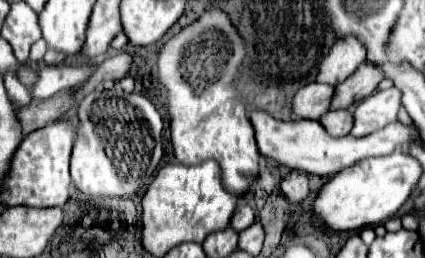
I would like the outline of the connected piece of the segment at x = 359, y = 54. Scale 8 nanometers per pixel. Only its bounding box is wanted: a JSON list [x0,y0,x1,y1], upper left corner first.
[315,37,365,87]

